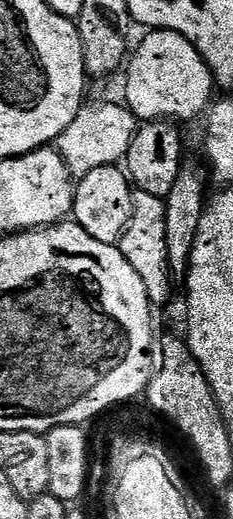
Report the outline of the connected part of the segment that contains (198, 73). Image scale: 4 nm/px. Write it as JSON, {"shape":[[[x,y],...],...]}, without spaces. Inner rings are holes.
{"shape":[[[150,30],[145,33],[146,37],[138,44],[138,49],[133,49],[128,60],[126,72],[126,99],[124,104],[130,112],[142,122],[164,120],[179,122],[178,120],[194,120],[210,104],[210,99],[216,93],[214,75],[210,68],[202,60],[202,55],[196,50],[188,38],[184,38],[175,32]]]}

